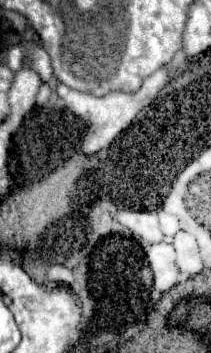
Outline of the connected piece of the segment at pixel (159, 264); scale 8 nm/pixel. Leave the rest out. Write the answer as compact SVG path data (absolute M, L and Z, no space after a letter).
M158 243L148 251L150 269L154 273L154 289L168 291L172 287L172 277L178 277L172 245Z

